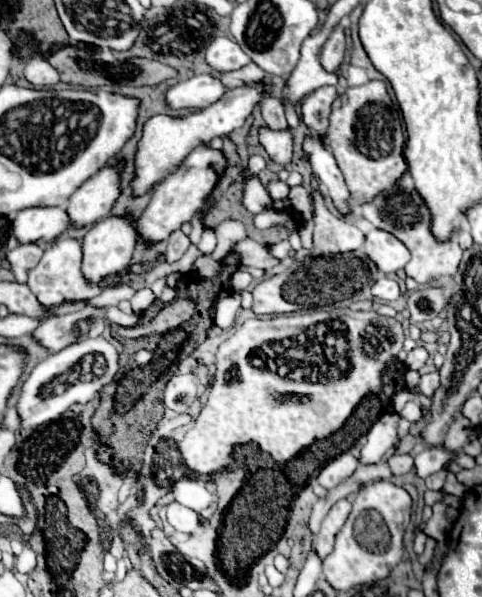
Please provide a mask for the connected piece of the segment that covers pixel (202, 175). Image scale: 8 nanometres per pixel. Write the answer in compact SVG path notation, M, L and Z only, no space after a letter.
M197 147L195 151L191 151L191 155L187 155L179 171L171 173L167 179L163 179L163 183L159 183L157 189L153 189L149 205L145 207L145 211L139 215L135 223L139 241L143 241L145 245L165 241L183 223L191 221L191 217L203 209L207 197L211 195L225 167L227 167L227 159L221 151L215 151L211 147Z

